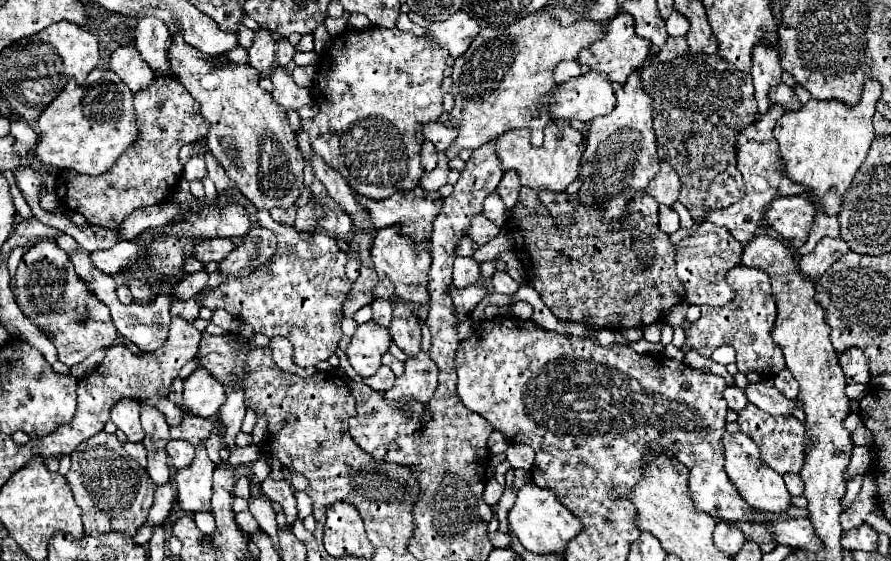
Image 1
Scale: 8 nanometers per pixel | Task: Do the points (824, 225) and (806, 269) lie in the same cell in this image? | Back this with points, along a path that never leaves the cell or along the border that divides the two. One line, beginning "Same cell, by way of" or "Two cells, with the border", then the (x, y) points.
Two cells, with the border (799, 257), (806, 255), (807, 253), (810, 253), (817, 246), (817, 243), (823, 237), (840, 238)

